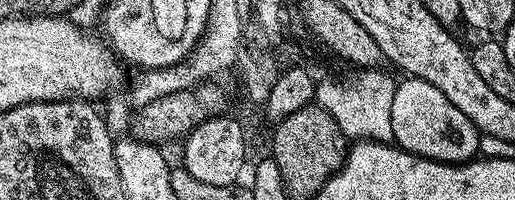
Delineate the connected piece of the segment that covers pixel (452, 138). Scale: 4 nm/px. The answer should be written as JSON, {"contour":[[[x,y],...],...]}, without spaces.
{"contour":[[[412,77],[402,78],[396,84],[390,129],[392,142],[396,146],[412,155],[440,163],[469,162],[478,154],[481,139],[476,125],[463,117],[463,113],[459,113],[459,109],[455,109],[455,105],[451,105],[451,101],[447,101],[447,97],[439,93],[439,89],[435,89],[435,85]]]}

